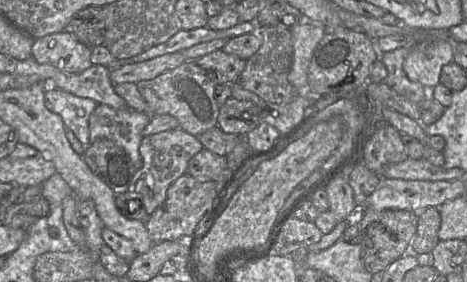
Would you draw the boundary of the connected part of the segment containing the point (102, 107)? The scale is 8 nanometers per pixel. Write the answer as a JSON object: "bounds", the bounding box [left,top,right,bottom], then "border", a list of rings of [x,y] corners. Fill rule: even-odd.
{"bounds":[89,104,150,171],"border":[[[98,104],[89,117],[90,144],[101,138],[113,141],[127,152],[135,171],[139,170],[143,166],[139,146],[149,120],[150,115],[145,112],[129,107],[115,109],[106,104]]]}

